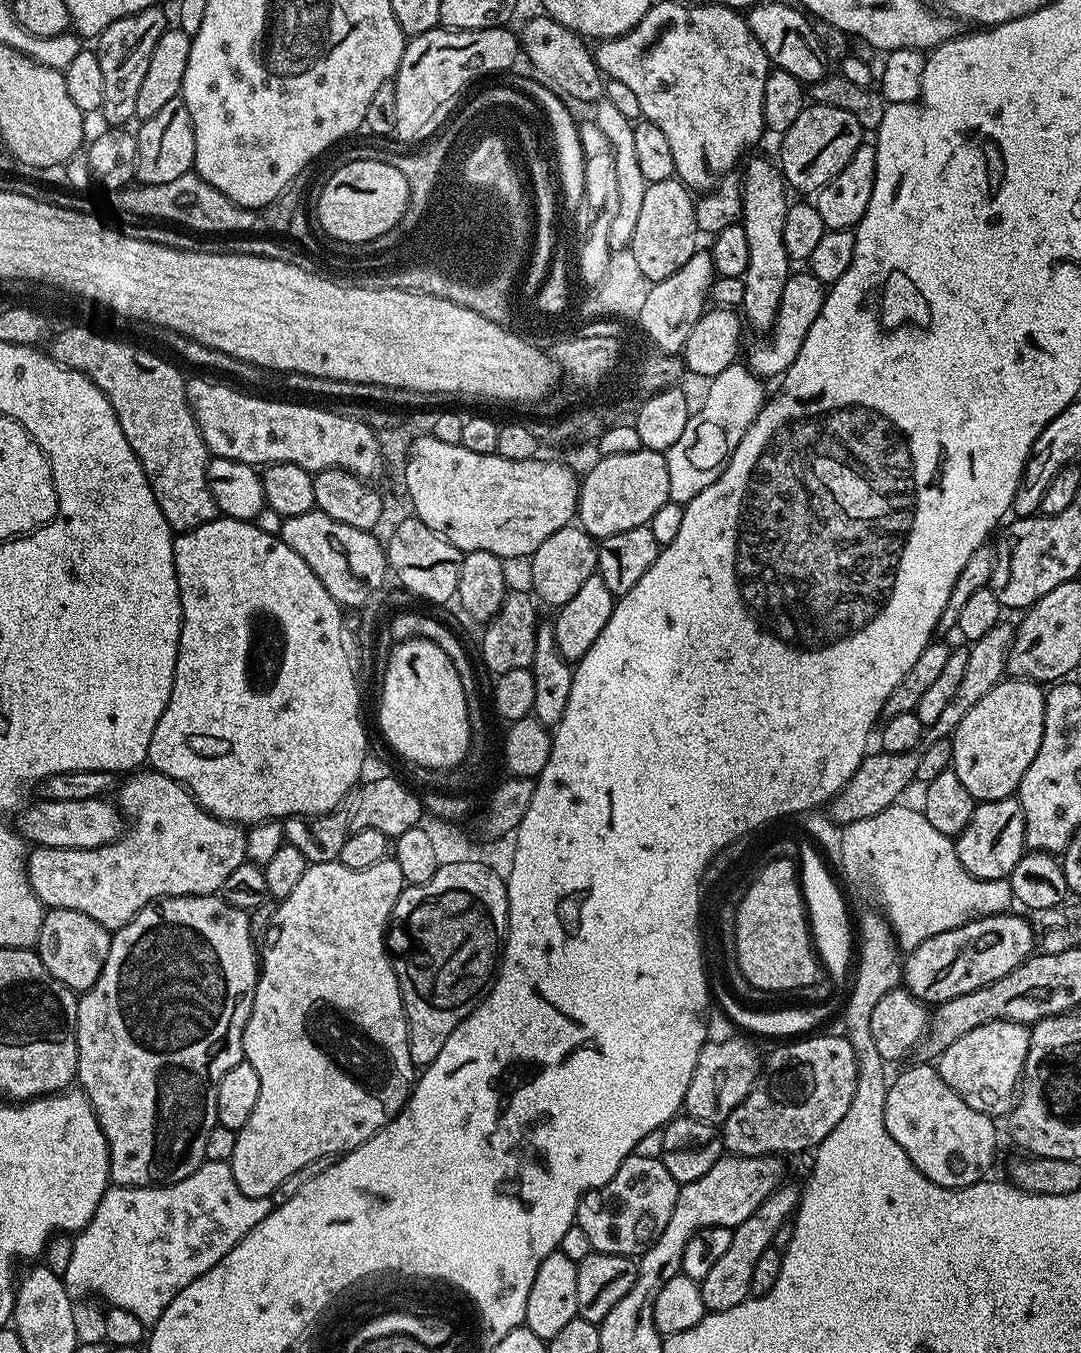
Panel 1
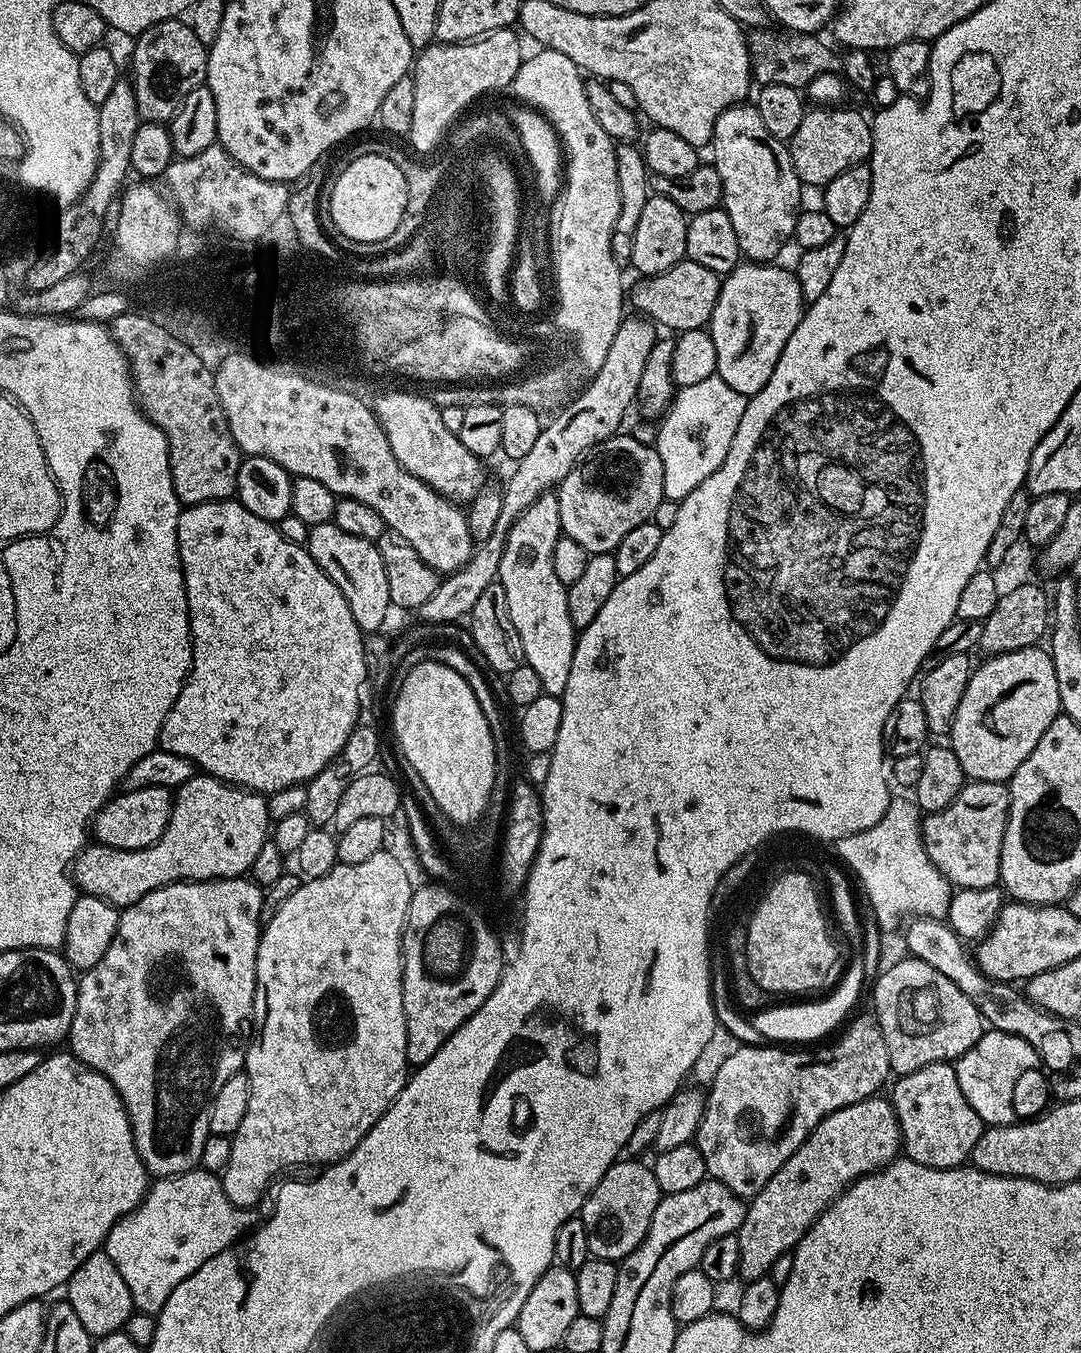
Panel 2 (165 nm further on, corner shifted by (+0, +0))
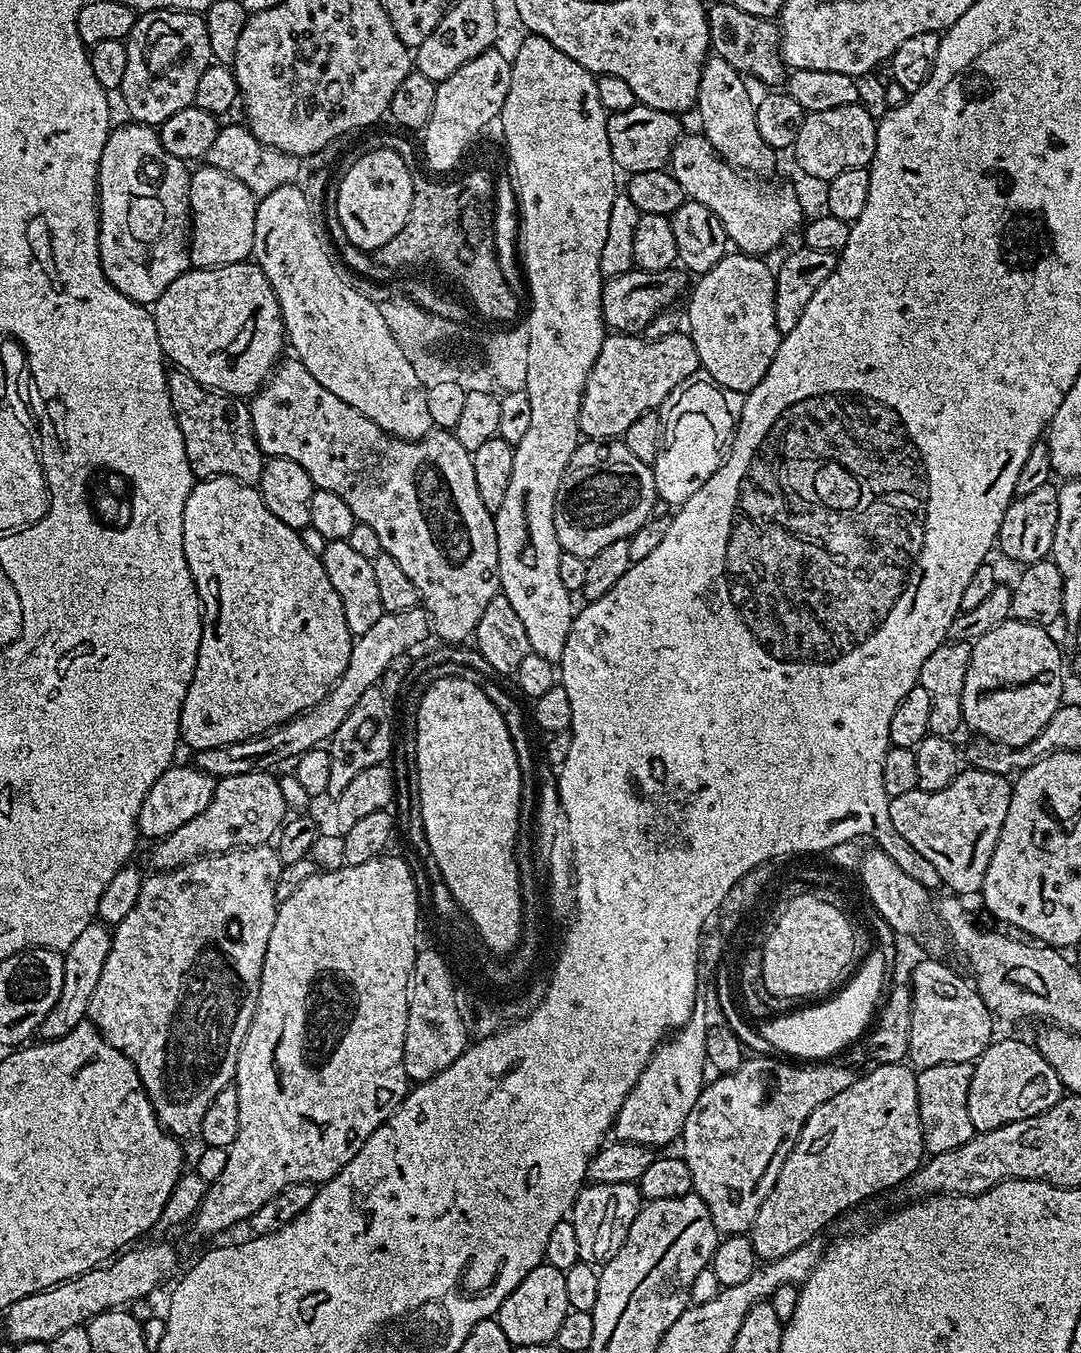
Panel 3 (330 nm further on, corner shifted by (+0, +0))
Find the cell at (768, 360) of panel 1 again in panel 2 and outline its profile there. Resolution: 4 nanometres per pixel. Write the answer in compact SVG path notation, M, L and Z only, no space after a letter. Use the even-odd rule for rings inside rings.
M741 262L723 277L718 300L714 303L707 331L714 338L718 354L716 375L738 394L750 398L770 382L778 358L790 342L790 334L806 311L802 286L791 267L779 268L776 262Z

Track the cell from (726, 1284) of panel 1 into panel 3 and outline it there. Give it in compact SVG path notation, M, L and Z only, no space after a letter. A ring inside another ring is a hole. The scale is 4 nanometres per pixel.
M904 1062L878 1066L872 1072L865 1072L863 1076L858 1078L858 1082L846 1086L846 1090L842 1090L842 1094L834 1094L834 1098L822 1102L822 1106L818 1106L818 1110L814 1110L814 1114L810 1114L810 1118L806 1118L806 1126L802 1126L802 1134L798 1138L794 1150L788 1155L786 1162L782 1162L782 1170L778 1170L778 1182L774 1182L774 1190L770 1190L770 1194L766 1194L766 1202L762 1202L762 1206L758 1210L758 1218L754 1218L752 1223L750 1235L757 1257L761 1261L777 1260L786 1254L790 1254L790 1250L798 1250L798 1246L817 1239L821 1235L820 1231L831 1220L838 1219L843 1212L850 1211L855 1204L860 1204L863 1200L868 1200L871 1196L876 1196L879 1192L894 1187L895 1184L903 1185L908 1177L916 1173L916 1169L925 1163L925 1160L926 1153L922 1142L922 1118L918 1118L916 1072Z

